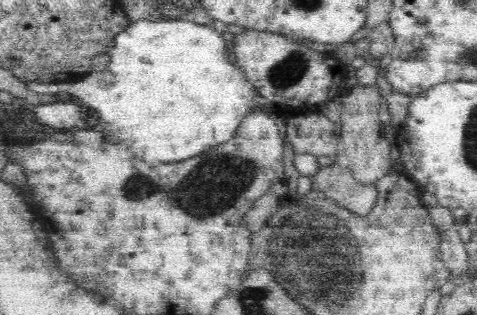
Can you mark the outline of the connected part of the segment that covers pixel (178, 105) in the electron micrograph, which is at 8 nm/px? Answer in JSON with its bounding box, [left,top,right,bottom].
[26,20,254,164]

